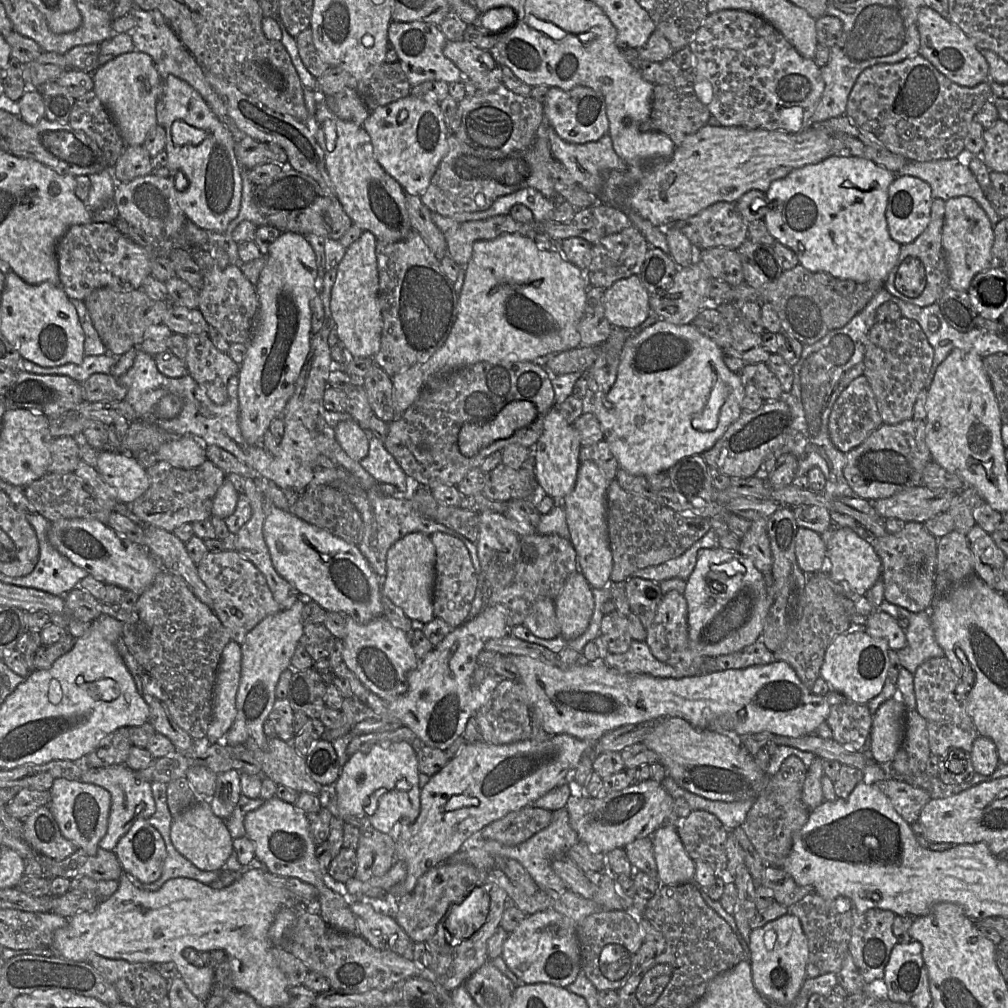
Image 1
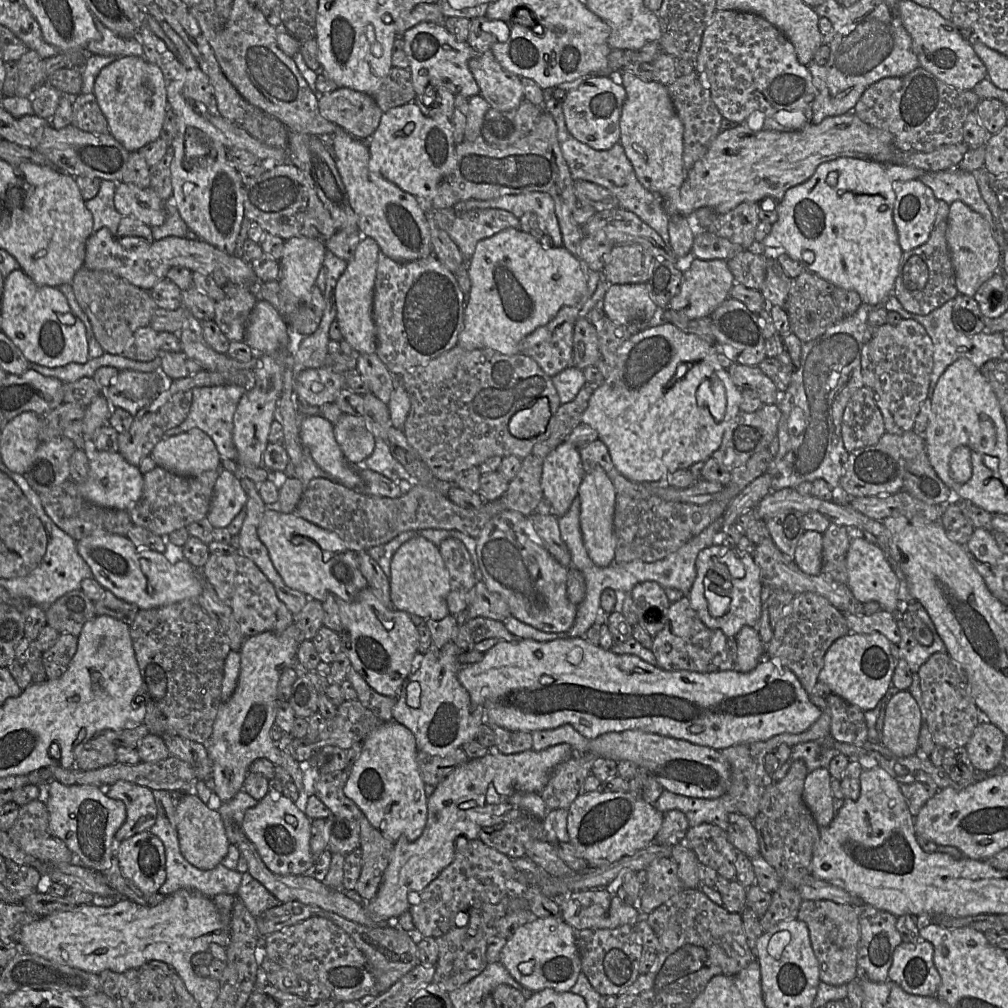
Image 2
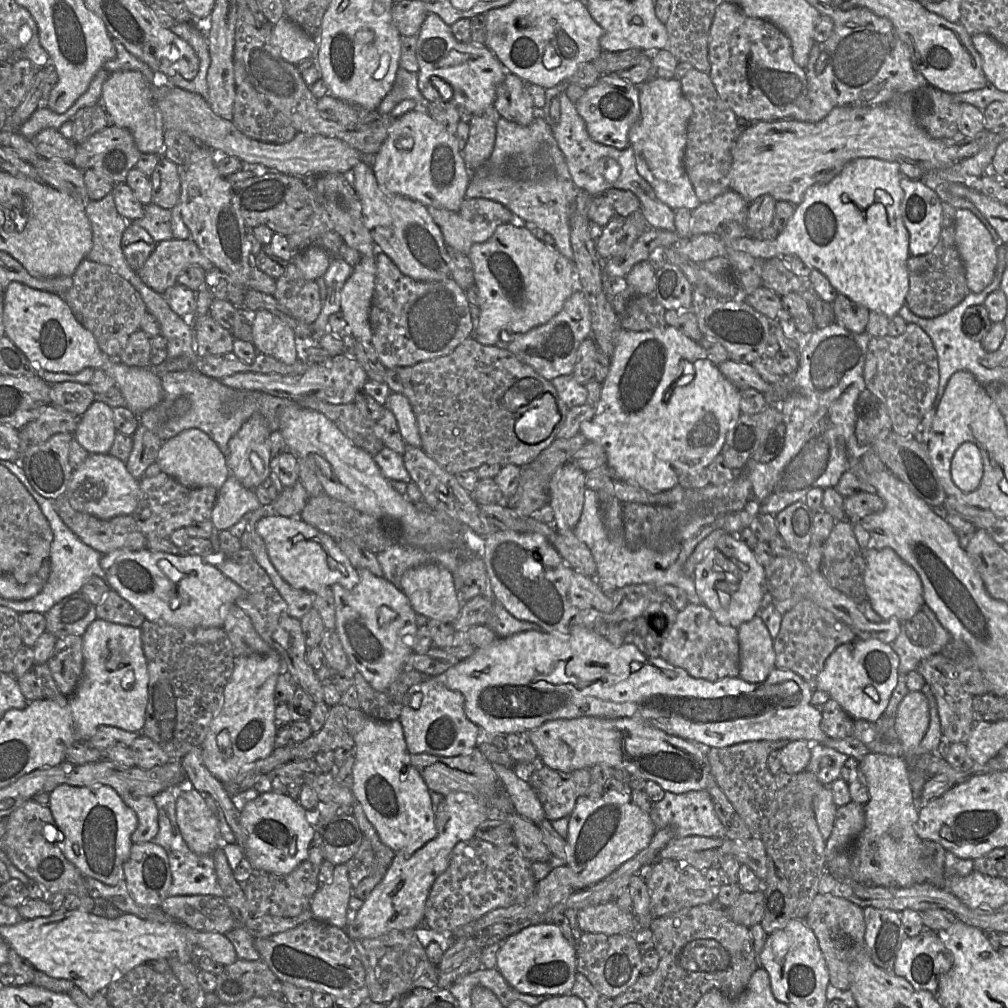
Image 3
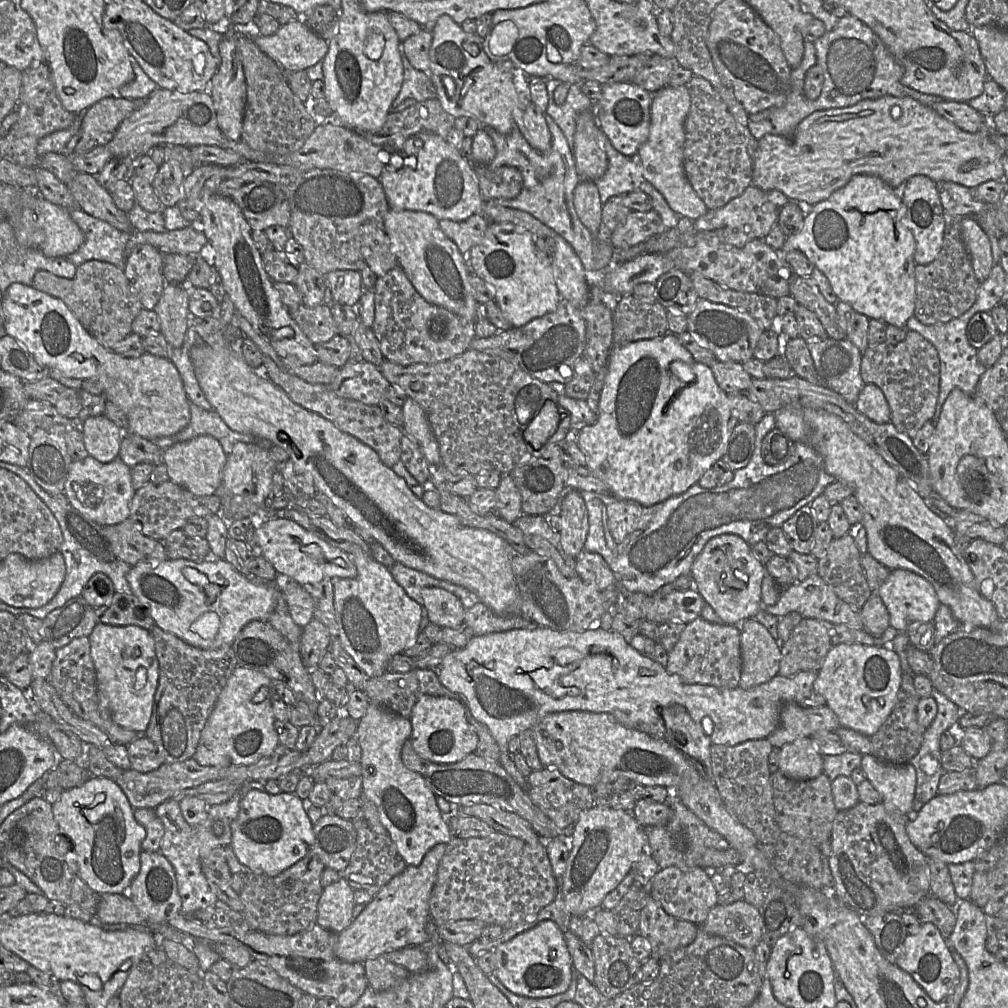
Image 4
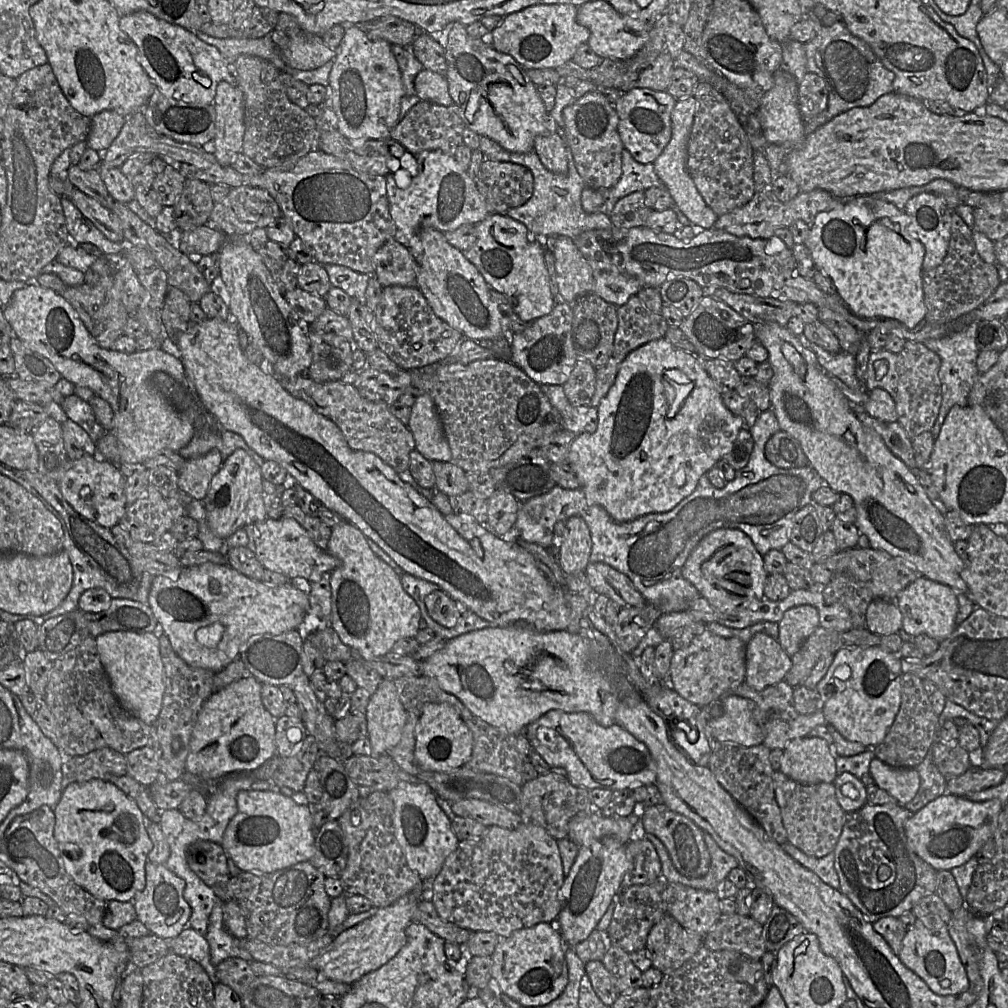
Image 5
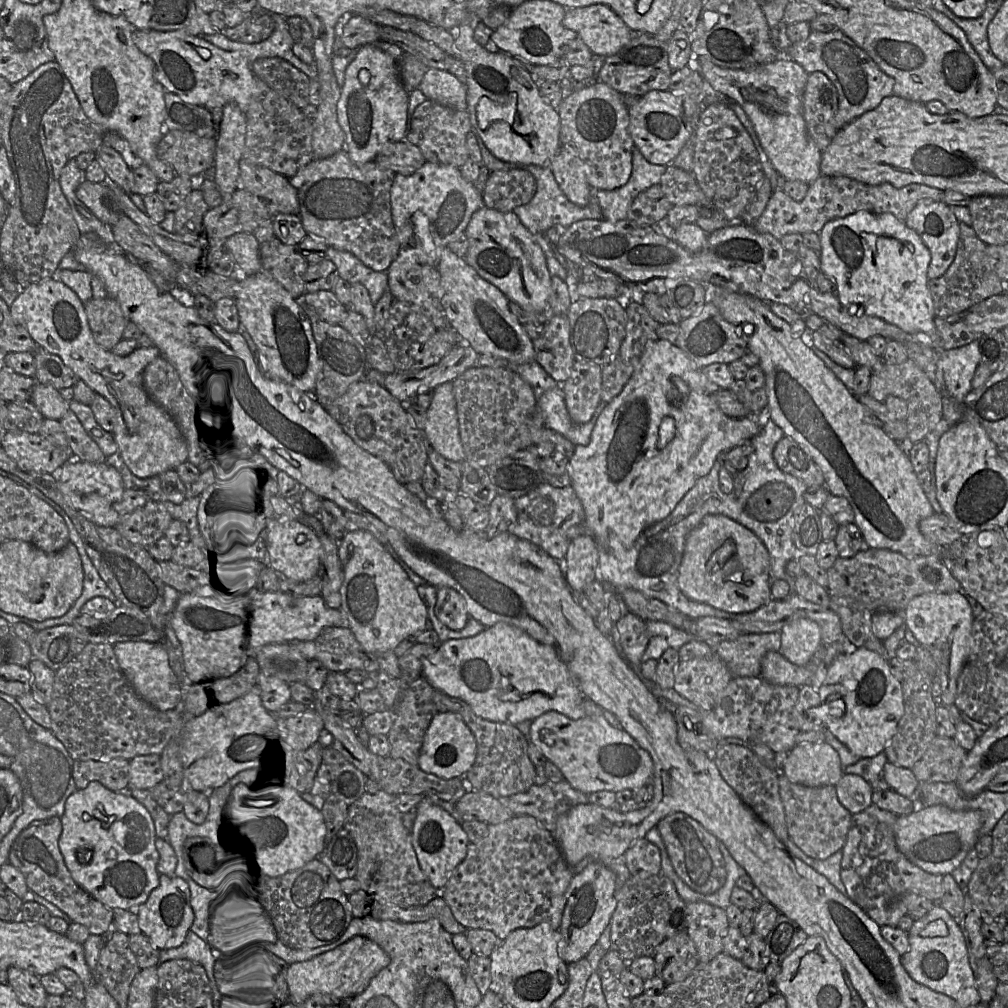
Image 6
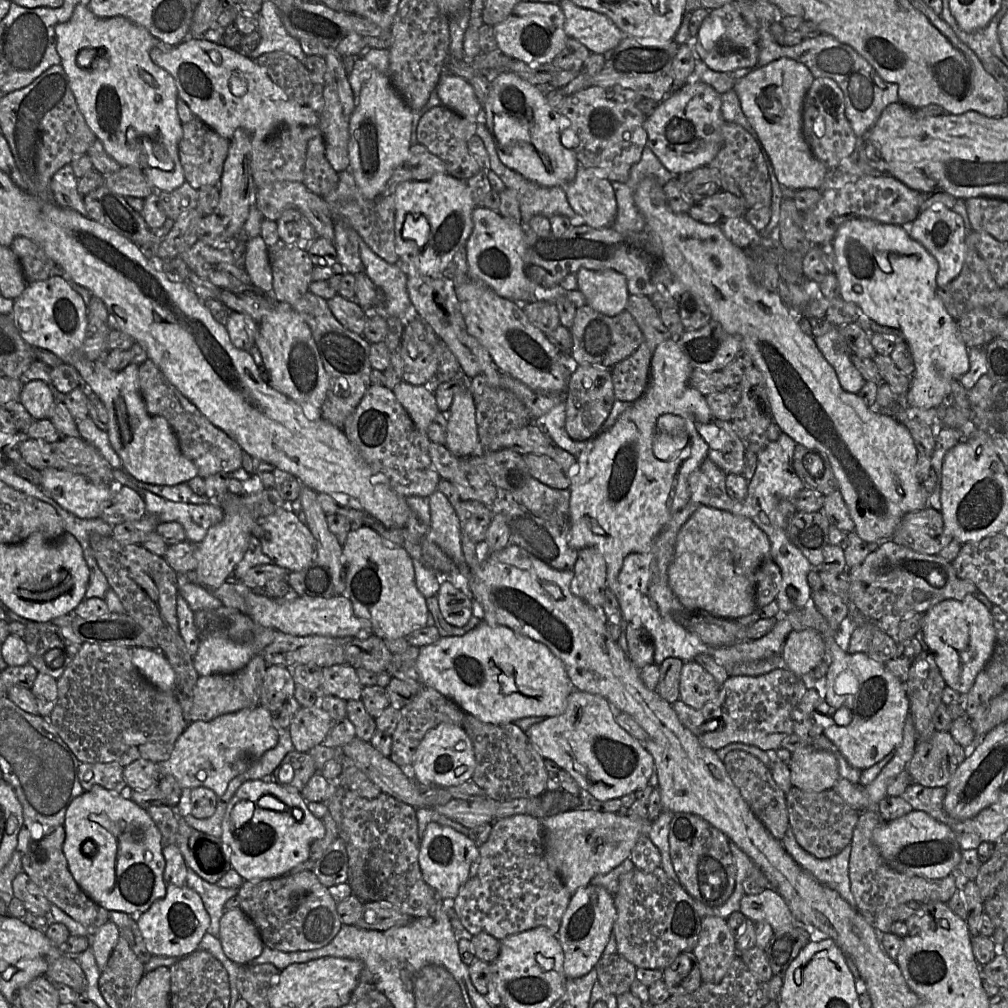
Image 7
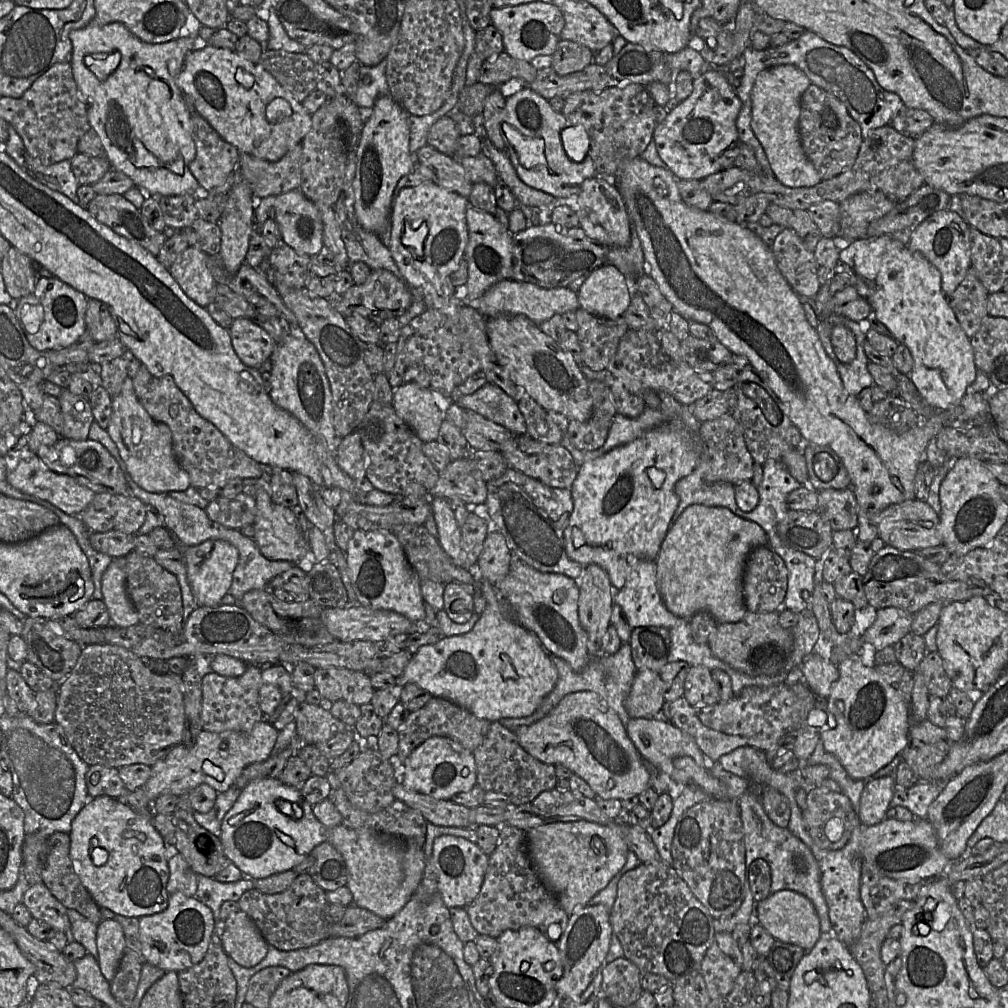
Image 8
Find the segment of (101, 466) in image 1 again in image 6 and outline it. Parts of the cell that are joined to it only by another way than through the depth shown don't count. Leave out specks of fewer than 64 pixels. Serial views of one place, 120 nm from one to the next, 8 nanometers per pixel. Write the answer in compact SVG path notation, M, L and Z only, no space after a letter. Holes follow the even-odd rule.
M71 460L56 473L58 487L68 505L87 520L102 526L115 527L121 515L113 508L126 488L120 473L106 462Z

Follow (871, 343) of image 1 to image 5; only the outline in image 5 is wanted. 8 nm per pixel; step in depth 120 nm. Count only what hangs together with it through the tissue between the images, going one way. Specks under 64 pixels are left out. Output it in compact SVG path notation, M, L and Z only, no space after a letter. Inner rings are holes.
M906 341L899 353L886 349L872 350L869 356L864 388L870 392L874 388L886 390L893 398L898 414L898 423L903 427L907 436L912 440L919 434L931 431L939 414L942 402L941 381L939 377L940 358L923 343Z

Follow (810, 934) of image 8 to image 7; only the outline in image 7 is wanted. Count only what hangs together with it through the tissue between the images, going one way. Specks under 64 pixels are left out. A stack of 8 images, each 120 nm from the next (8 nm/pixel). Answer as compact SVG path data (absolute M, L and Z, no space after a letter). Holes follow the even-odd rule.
M764 889L760 894L745 894L740 901L740 911L754 922L767 922L773 931L785 925L803 925L792 915L783 897L774 889Z

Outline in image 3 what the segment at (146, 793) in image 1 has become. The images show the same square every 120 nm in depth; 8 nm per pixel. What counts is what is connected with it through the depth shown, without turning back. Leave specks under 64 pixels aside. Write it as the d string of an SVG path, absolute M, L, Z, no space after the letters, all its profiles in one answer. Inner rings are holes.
M122 796L124 803L129 806L138 819L138 825L131 836L133 843L151 842L159 831L158 810L154 799L150 796Z

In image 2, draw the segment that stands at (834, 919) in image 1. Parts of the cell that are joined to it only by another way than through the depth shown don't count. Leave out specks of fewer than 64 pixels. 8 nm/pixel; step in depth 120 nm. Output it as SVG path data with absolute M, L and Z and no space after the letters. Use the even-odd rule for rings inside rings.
M803 900L796 919L805 922L808 927L811 946L818 960L820 981L840 986L859 977L857 955L860 933L855 906L831 900Z

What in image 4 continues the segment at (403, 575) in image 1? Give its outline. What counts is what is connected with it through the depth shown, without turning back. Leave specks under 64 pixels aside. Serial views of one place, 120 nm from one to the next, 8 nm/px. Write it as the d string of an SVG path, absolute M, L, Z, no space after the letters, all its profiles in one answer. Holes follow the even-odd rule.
M424 587L421 597L431 623L441 628L457 628L463 624L465 608L453 593L440 587Z

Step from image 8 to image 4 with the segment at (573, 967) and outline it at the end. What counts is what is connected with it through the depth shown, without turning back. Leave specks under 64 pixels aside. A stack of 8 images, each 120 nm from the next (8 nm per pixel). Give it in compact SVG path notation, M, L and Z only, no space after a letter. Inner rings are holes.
M594 806L584 811L574 824L573 847L570 852L565 873L559 882L559 892L571 915L591 914L600 908L605 896L611 892L634 868L647 850L647 835L631 812L620 808Z

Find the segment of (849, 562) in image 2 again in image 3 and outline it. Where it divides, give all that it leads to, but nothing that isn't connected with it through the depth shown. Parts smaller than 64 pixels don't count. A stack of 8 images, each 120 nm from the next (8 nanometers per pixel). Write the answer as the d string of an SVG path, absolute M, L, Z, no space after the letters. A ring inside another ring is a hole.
M869 547L864 551L864 558L864 586L867 601L883 621L895 618L904 623L920 612L924 605L923 587L918 574L911 566L901 560L890 548Z

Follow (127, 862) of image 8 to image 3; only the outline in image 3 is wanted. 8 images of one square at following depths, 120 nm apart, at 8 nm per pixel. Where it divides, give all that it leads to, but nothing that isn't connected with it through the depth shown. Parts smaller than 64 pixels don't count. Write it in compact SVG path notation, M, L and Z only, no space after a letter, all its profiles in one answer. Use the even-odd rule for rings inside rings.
M62 784L50 792L49 808L64 834L60 845L65 857L84 877L115 886L123 880L123 864L133 844L131 836L138 825L136 813L110 786L70 786Z

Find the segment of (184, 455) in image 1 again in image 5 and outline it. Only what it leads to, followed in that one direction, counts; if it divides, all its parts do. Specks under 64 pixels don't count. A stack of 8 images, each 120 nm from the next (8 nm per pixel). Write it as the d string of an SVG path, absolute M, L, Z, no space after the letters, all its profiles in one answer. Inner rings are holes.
M217 449L200 457L187 459L178 472L181 493L193 499L205 500L211 481L223 463L223 457Z

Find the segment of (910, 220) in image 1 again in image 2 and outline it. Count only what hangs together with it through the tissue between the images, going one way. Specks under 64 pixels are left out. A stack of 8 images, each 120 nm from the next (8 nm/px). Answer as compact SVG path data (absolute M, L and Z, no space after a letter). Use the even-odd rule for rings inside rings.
M920 180L895 181L896 200L893 221L903 252L925 244L931 234L937 214L933 191Z

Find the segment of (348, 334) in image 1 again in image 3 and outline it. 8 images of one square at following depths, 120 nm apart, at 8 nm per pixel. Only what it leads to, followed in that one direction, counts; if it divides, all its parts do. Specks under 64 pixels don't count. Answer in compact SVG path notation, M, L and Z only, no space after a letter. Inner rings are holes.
M361 255L341 290L341 313L356 341L371 343L370 307L375 289L376 256Z

